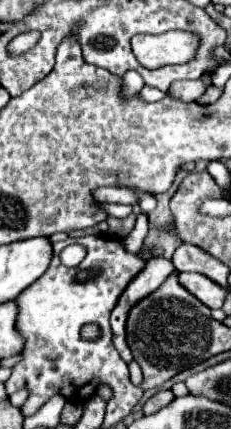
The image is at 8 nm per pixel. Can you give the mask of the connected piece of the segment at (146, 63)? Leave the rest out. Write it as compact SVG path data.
M172 30L160 35L137 34L131 39L137 61L147 69L159 69L171 63L187 63L197 49L197 37Z

